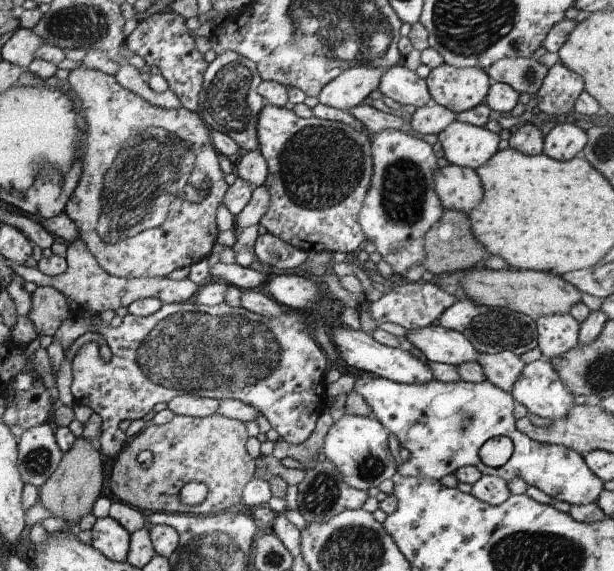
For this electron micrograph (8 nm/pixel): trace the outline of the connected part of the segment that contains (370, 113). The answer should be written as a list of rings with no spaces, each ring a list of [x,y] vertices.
[[[371,104],[356,105],[348,109],[348,112],[363,123],[363,127],[369,134],[379,133],[389,128],[405,132],[410,127],[410,124],[406,125],[403,122],[402,117],[400,118],[391,113],[381,112],[371,106]]]

